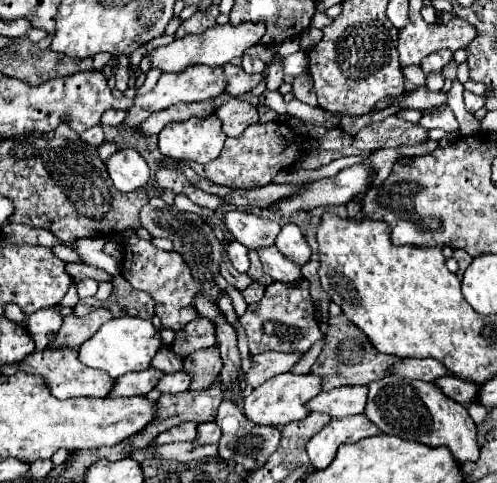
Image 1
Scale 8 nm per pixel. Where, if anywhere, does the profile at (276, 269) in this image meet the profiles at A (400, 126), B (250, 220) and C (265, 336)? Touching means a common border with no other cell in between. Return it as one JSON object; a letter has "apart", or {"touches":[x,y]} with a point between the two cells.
{"A":"apart","B":{"touches":[264,246]},"C":{"touches":[288,283]}}

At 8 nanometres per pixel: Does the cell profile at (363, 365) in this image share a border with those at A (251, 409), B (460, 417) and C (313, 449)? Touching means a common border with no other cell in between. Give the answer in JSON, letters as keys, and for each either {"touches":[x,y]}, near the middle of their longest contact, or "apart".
{"A":{"touches":[318,377]},"B":{"touches":[377,379]},"C":"apart"}

